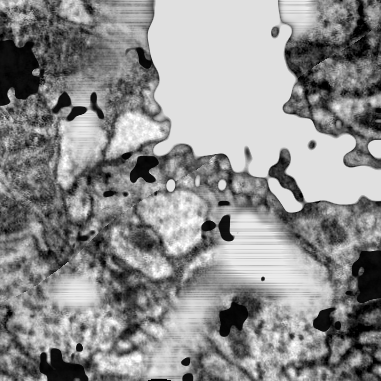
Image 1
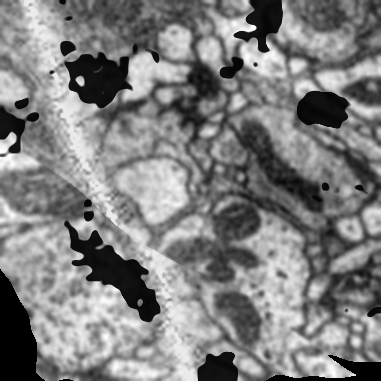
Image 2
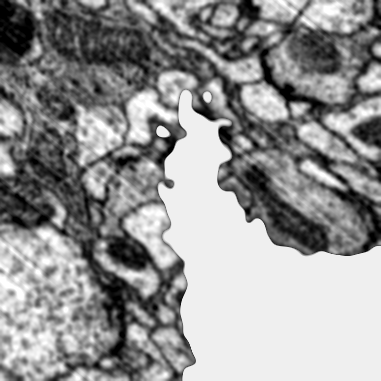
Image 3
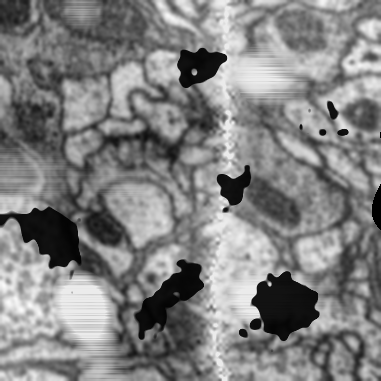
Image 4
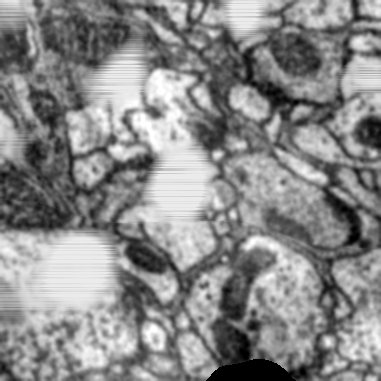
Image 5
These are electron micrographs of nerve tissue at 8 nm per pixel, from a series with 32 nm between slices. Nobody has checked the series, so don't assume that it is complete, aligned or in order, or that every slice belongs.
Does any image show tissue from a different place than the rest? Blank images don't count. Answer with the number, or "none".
none

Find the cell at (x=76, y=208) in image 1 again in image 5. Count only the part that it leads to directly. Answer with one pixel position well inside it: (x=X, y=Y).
(x=89, y=171)

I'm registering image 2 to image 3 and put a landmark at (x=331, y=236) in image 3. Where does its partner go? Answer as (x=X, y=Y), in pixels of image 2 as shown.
(x=327, y=195)

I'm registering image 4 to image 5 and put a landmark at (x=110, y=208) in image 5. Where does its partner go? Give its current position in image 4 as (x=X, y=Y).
(x=100, y=183)

